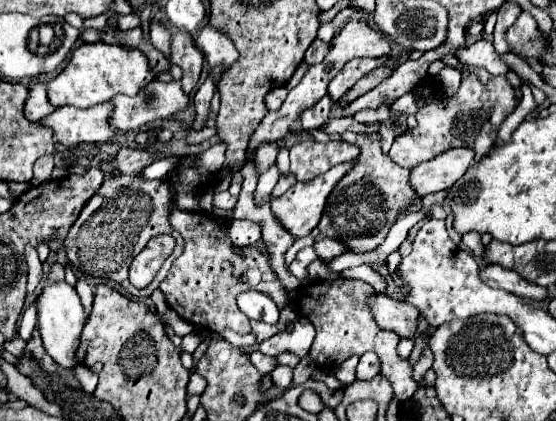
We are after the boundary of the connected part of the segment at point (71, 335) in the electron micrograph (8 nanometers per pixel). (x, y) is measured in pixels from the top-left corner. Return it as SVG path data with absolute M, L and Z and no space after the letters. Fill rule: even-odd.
M42 281L40 293L36 297L36 311L38 311L38 331L44 343L46 353L66 369L78 365L76 361L76 347L80 343L80 333L88 321L88 313L72 285L66 281Z

